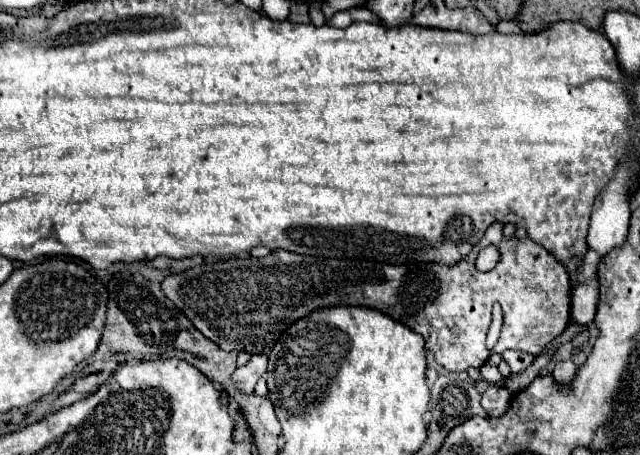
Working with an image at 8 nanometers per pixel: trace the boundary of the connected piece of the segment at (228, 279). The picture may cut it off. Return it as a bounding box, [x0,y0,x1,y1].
[162,223,572,371]

